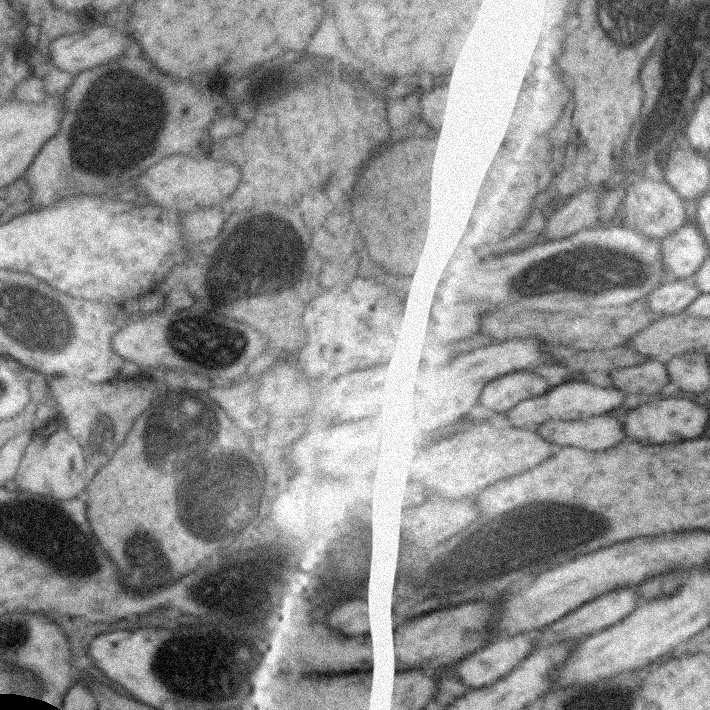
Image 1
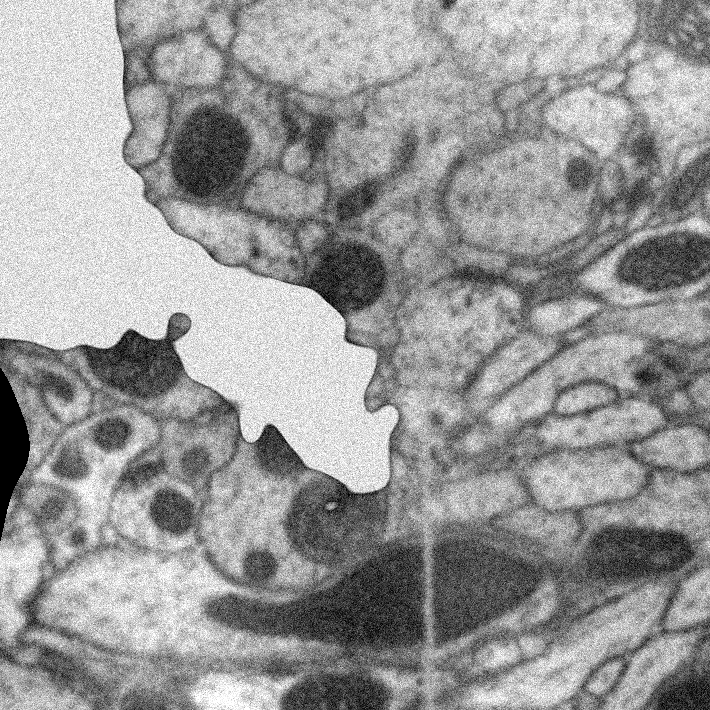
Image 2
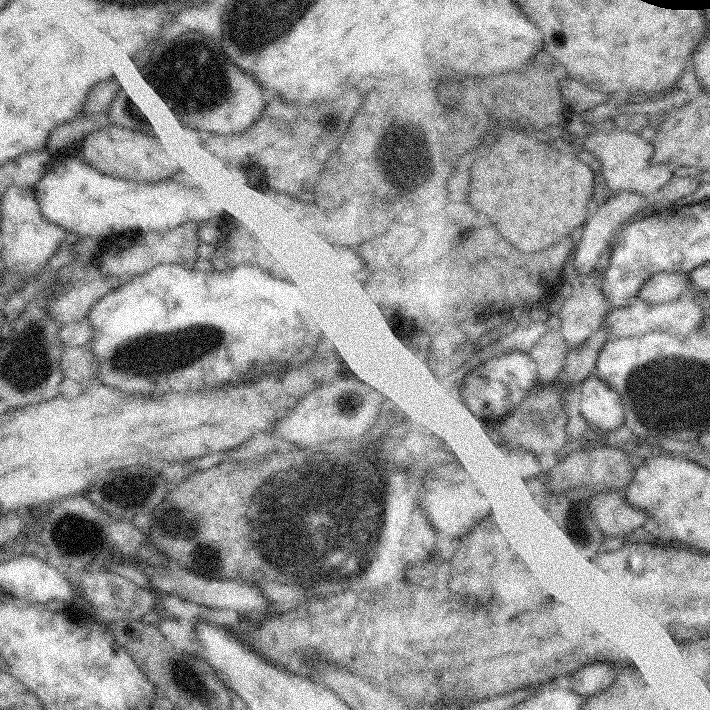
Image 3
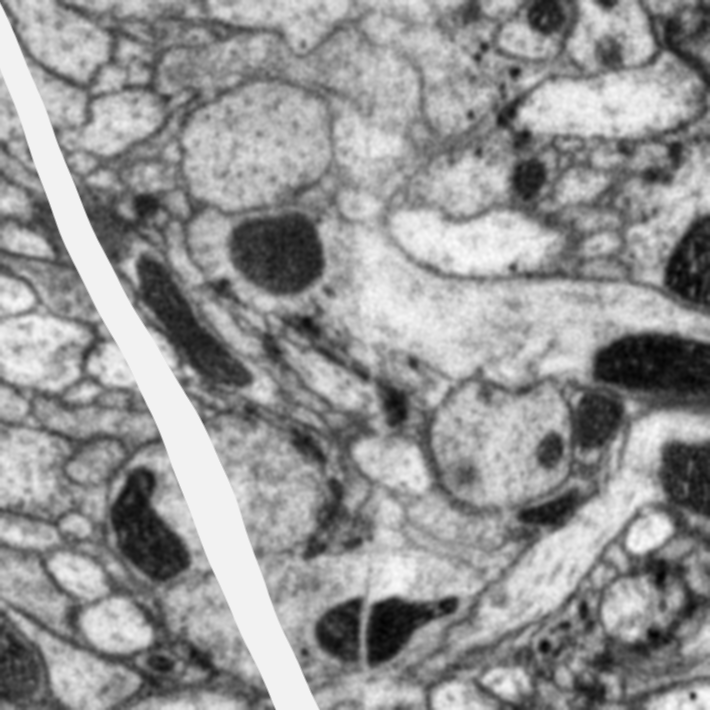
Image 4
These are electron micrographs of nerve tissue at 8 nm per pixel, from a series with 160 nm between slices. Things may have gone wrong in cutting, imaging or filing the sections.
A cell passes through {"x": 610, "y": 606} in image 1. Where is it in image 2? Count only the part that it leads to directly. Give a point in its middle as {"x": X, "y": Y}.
{"x": 701, "y": 597}

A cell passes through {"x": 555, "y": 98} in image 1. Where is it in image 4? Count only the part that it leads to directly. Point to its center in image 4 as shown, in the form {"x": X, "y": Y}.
{"x": 123, "y": 118}

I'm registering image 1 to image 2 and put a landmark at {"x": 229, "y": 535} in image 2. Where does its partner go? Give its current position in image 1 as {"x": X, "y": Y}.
{"x": 122, "y": 495}

